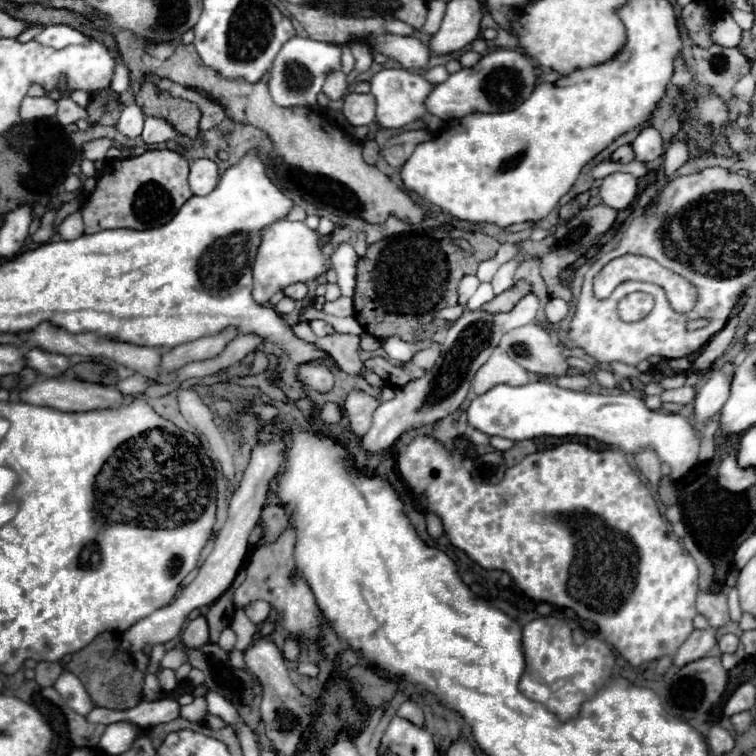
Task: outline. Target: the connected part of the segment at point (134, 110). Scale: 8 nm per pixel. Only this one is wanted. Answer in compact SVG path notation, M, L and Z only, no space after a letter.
M125 104L121 118L117 122L117 130L121 130L125 136L139 136L143 132L143 122L145 122L145 112L139 104Z

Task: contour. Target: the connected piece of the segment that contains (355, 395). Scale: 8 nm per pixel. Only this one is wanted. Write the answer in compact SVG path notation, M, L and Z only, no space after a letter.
M387 386L383 388L383 396L381 398L373 398L361 390L353 390L345 404L343 404L343 410L347 414L347 418L351 420L351 428L355 434L365 434L367 428L371 426L371 416L375 412L375 408L383 402L383 400L389 400L393 396L393 388Z

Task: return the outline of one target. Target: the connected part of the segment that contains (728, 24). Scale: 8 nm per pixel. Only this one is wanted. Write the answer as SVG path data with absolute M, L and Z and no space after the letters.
M725 14L725 16L717 22L713 40L715 40L717 46L735 48L735 46L739 46L739 42L741 42L741 34L743 34L743 30L739 28L739 24L731 18L731 14Z

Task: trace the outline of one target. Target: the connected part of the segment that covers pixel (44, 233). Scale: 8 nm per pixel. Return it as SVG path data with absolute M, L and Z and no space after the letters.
M51 208L51 210L45 212L39 230L33 234L33 242L45 244L45 242L51 240L51 236L53 236L53 220L55 220L55 212L57 212L57 208Z

